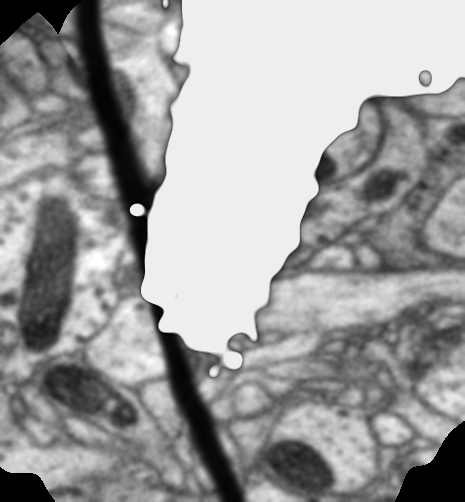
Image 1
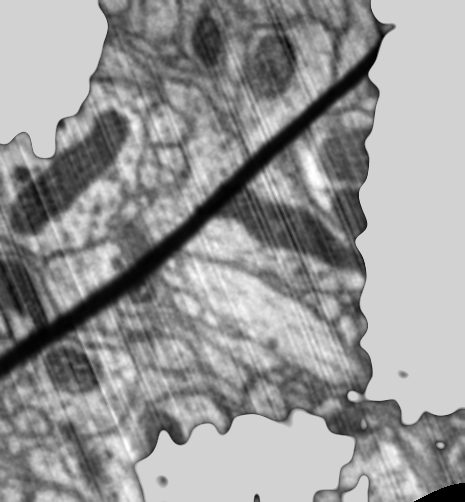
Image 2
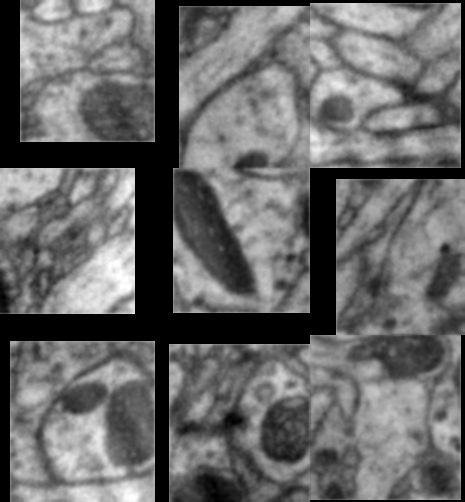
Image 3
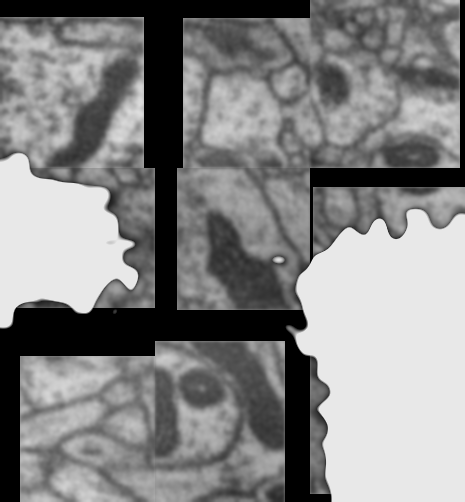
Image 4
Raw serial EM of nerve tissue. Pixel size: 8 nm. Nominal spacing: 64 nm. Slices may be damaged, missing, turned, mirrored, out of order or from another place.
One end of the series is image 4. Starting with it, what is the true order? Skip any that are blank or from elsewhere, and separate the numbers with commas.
4, 2, 1, 3

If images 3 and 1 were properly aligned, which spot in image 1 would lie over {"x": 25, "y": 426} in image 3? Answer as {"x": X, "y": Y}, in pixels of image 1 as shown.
{"x": 382, "y": 179}

